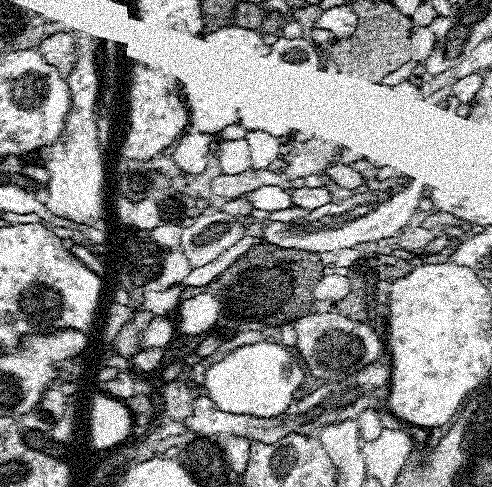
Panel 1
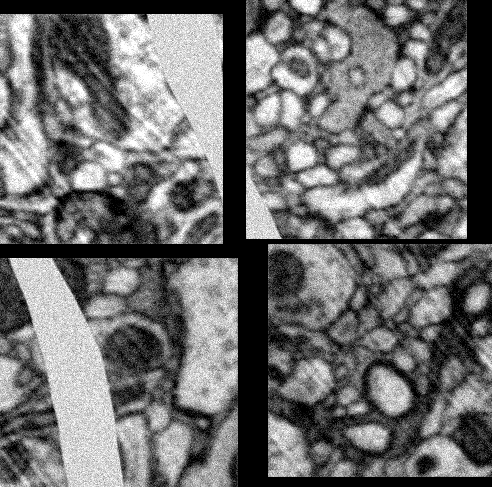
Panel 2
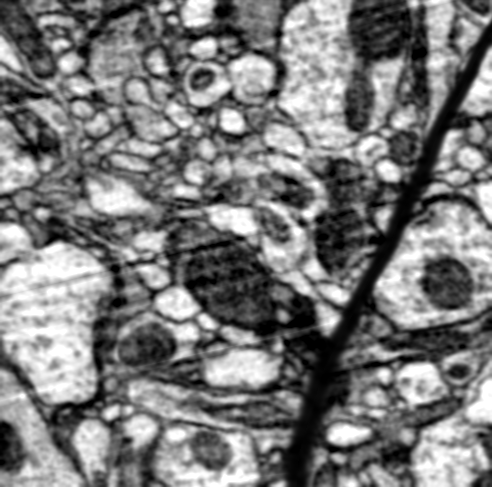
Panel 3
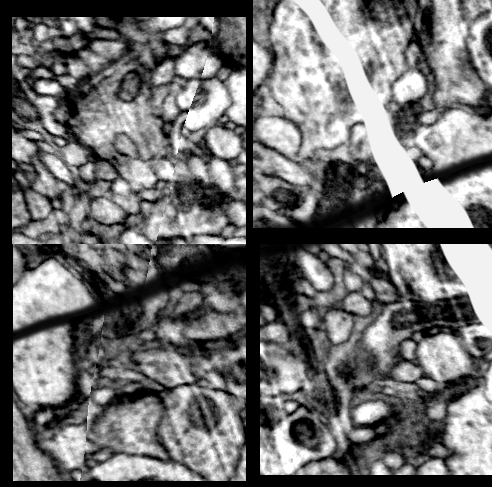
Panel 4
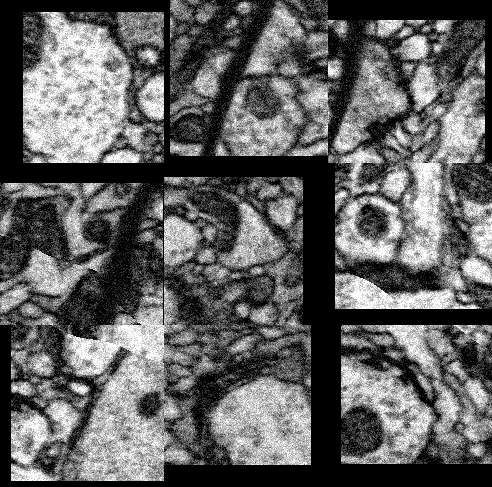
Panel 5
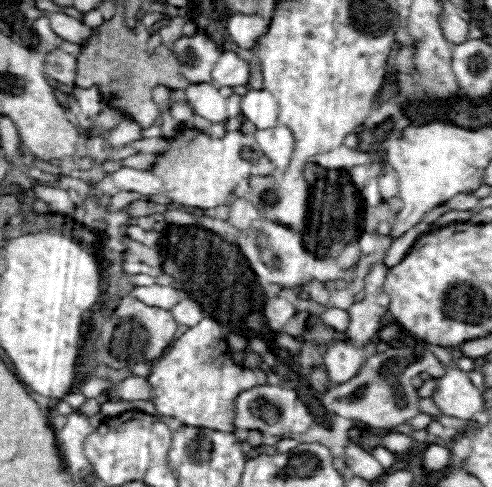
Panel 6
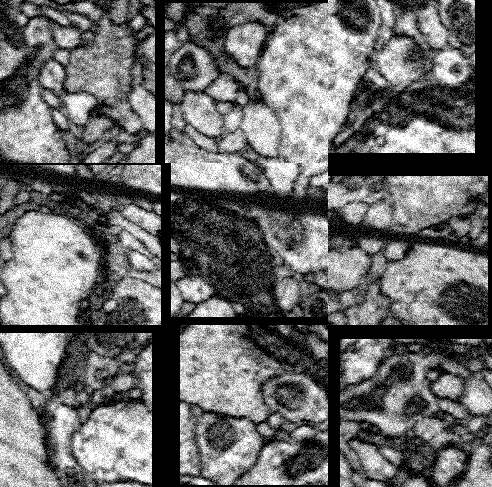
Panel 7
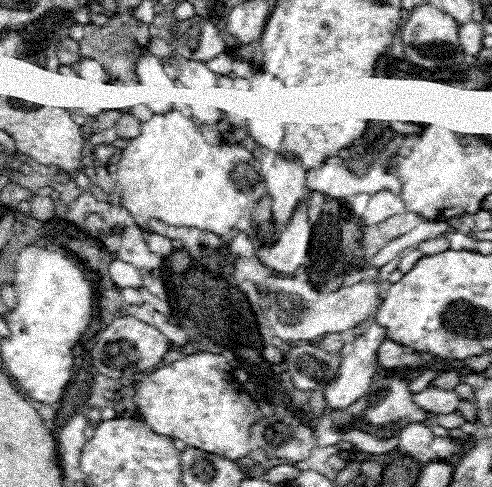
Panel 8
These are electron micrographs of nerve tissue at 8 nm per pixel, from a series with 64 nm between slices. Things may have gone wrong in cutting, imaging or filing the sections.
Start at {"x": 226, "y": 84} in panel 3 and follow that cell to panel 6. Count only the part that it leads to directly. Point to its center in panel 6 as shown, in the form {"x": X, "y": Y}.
{"x": 198, "y": 56}

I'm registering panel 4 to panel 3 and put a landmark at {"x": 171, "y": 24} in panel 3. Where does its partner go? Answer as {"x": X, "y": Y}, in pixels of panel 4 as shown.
{"x": 160, "y": 78}

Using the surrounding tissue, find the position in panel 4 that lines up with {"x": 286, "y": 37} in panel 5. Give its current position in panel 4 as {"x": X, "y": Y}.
{"x": 166, "y": 351}

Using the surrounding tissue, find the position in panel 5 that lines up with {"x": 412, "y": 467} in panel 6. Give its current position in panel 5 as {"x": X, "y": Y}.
{"x": 219, "y": 316}

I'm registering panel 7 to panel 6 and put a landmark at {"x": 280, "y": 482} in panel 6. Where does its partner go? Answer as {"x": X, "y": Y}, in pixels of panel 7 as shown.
{"x": 297, "y": 469}

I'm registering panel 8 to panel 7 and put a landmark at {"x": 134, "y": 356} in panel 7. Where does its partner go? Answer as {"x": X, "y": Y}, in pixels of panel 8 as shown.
{"x": 141, "y": 382}

